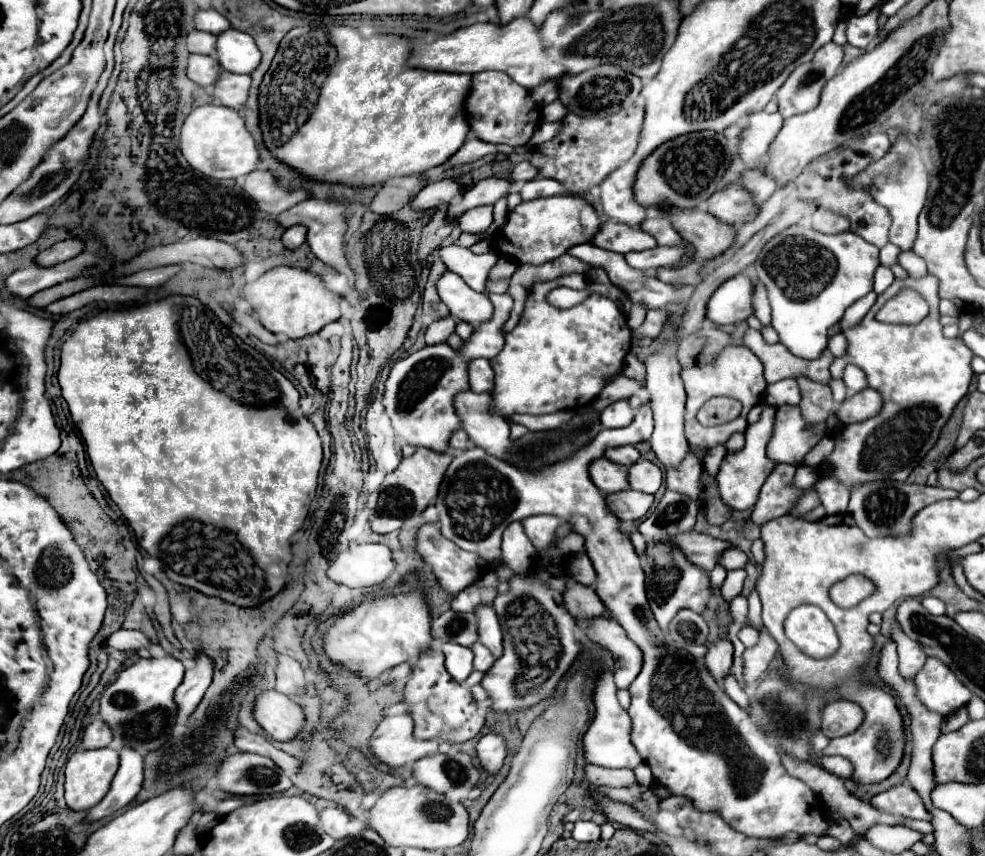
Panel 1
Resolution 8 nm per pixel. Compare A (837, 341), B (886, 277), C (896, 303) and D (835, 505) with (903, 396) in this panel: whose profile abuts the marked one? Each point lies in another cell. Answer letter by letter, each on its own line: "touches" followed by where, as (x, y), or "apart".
A: touches (846, 347)
B: touches (887, 288)
C: touches (904, 323)
D: touches (837, 479)

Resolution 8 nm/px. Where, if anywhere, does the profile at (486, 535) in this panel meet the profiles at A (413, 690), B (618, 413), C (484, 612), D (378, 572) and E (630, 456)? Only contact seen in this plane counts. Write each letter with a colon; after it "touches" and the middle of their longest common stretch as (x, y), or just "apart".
A: apart
B: touches (623, 426)
C: apart
D: apart
E: touches (617, 446)

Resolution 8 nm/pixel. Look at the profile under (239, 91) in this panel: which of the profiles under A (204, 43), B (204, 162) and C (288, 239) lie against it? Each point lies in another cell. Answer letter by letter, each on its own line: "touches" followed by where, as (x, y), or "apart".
A: apart
B: touches (231, 107)
C: apart

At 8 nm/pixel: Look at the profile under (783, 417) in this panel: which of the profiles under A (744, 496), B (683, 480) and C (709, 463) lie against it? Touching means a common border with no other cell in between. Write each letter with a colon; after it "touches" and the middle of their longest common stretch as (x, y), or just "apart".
A: touches (771, 438)
B: apart
C: apart

